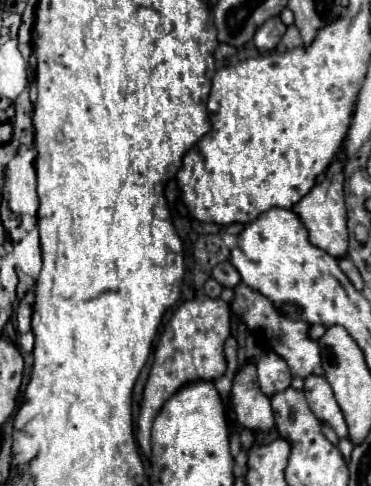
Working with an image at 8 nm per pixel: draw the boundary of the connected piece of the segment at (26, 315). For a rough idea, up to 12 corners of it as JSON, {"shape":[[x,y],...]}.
{"shape":[[34,293],[20,301],[18,331],[28,333],[32,321]]}

